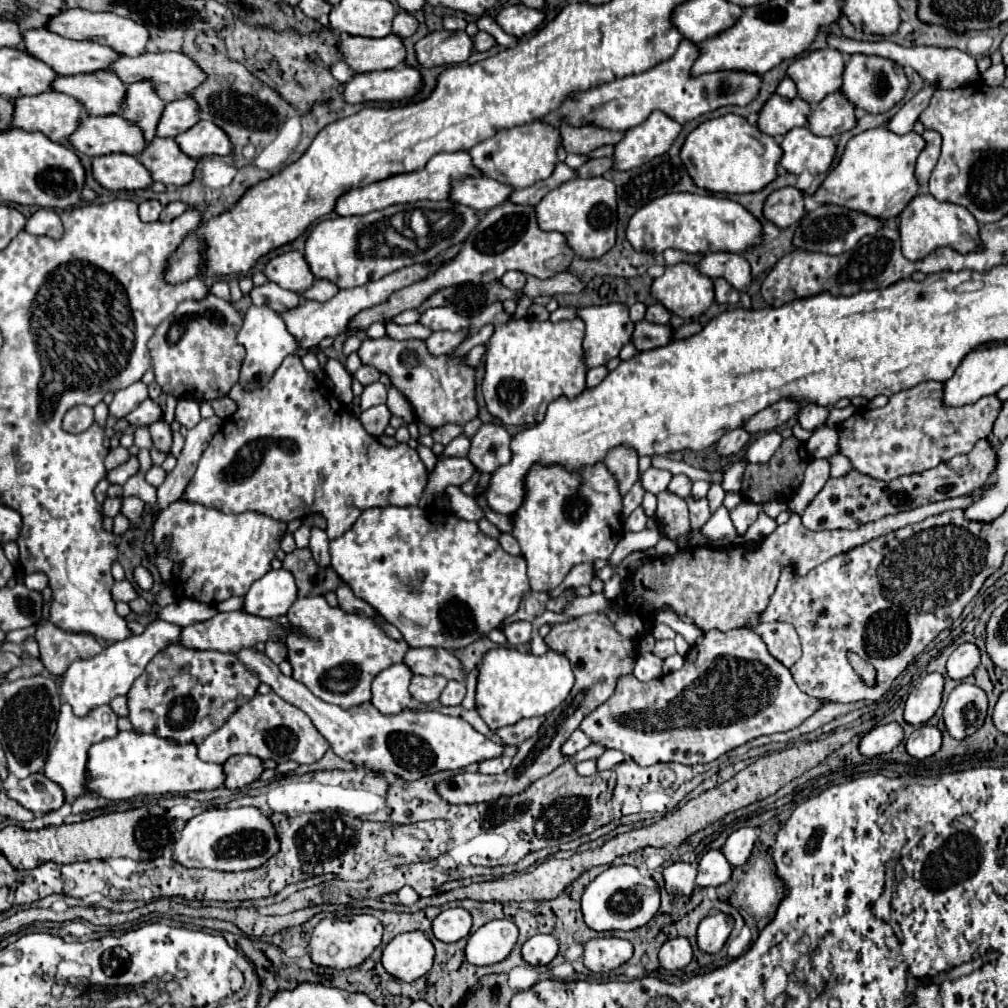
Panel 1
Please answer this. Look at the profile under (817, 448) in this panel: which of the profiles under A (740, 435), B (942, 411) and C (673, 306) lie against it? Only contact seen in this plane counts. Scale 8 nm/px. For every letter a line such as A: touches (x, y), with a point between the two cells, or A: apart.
A: apart
B: touches (837, 439)
C: apart

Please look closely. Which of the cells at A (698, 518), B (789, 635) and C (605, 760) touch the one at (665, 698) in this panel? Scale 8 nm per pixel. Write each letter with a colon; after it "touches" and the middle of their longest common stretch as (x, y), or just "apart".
A: apart
B: touches (767, 648)
C: touches (618, 750)

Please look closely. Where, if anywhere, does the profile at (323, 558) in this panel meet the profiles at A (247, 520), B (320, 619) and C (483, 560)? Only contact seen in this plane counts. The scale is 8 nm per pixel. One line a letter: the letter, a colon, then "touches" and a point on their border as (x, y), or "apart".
A: apart
B: apart
C: touches (329, 553)

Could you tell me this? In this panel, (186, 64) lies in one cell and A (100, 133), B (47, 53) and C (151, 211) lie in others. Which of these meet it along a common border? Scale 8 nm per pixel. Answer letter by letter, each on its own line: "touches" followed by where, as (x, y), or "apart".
A: apart
B: touches (114, 62)
C: apart

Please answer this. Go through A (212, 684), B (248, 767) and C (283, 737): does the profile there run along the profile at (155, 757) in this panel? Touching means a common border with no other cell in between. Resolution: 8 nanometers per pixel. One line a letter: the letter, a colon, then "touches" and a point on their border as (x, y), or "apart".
A: touches (164, 736)
B: touches (225, 774)
C: touches (205, 759)

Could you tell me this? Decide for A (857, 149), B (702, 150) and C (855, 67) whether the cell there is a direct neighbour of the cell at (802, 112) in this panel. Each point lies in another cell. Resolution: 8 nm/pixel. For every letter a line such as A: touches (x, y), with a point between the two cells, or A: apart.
A: apart
B: touches (764, 132)
C: apart

